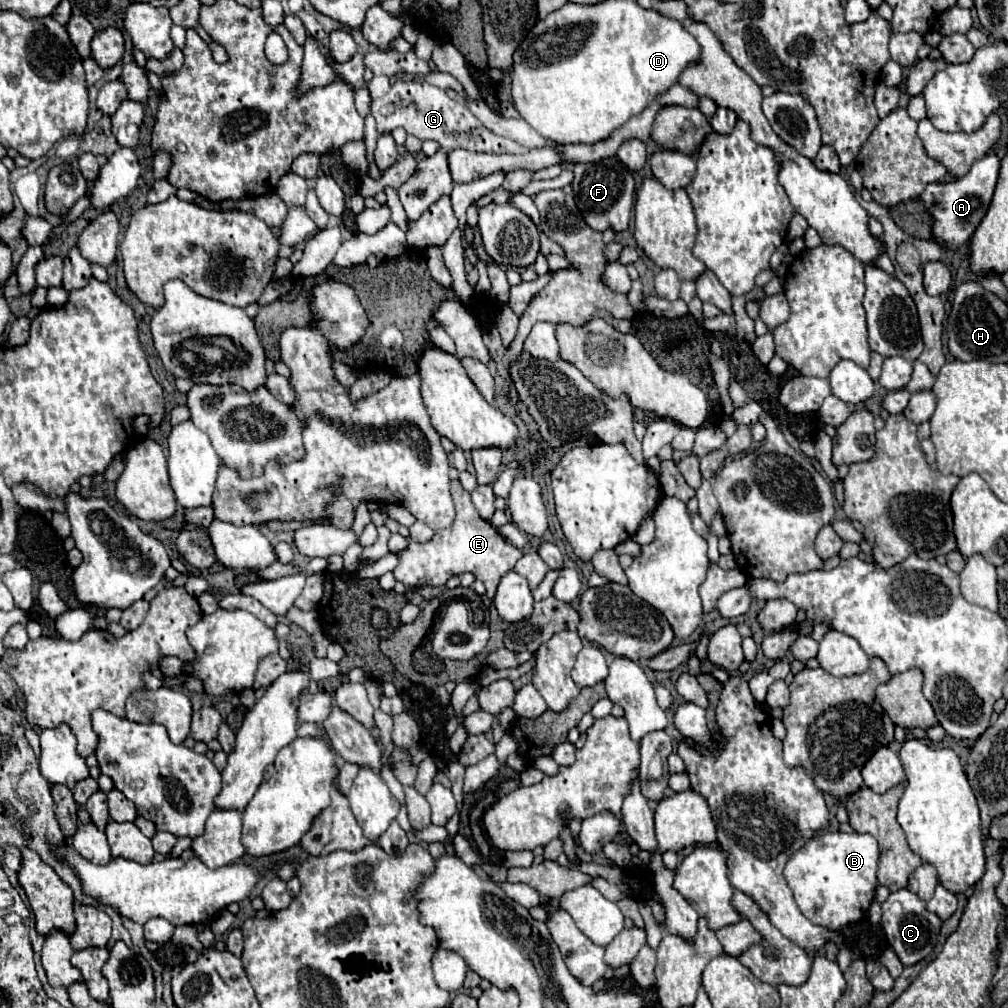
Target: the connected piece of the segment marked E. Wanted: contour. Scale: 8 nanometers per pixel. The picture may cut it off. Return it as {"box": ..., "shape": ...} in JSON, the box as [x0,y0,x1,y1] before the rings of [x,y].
{"box":[392,480,522,598],"shape":[[[458,480],[452,482],[452,500],[456,506],[456,518],[452,526],[444,530],[436,530],[434,538],[430,542],[414,542],[408,540],[408,546],[402,552],[396,552],[398,566],[392,570],[394,578],[400,580],[404,586],[442,586],[448,578],[460,576],[464,572],[472,572],[476,580],[484,582],[486,596],[492,598],[494,590],[502,578],[502,574],[510,572],[514,564],[522,558],[522,552],[514,546],[510,546],[494,528],[490,522],[484,522],[478,516],[478,510],[474,508],[470,494],[460,486]]]}

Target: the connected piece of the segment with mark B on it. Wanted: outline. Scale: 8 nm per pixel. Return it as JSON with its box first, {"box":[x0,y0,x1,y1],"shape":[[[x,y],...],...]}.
{"box":[784,832,878,930],"shape":[[[826,832],[812,838],[804,850],[798,850],[784,868],[784,878],[794,892],[800,912],[814,924],[838,930],[866,916],[874,890],[878,886],[878,842],[870,834]]]}

